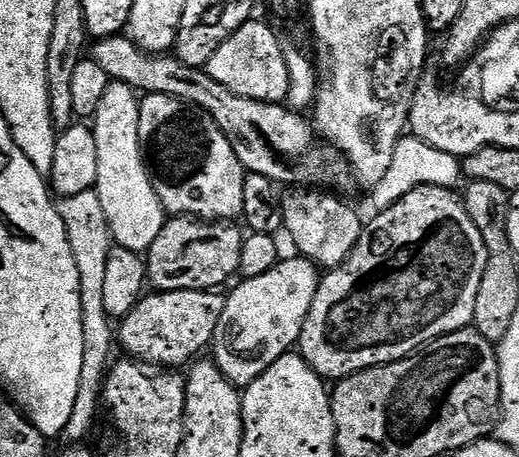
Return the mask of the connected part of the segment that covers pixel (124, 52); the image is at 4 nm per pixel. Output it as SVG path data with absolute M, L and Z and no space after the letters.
M126 34L109 36L106 40L94 40L88 56L96 62L96 66L101 66L107 72L111 80L124 82L142 94L171 96L207 112L216 126L220 126L224 138L228 138L232 150L236 150L236 158L240 158L247 173L264 174L268 179L283 185L292 183L294 176L301 174L302 144L310 144L316 140L311 121L307 117L305 120L301 111L285 103L269 104L232 94L228 86L220 86L220 82L213 80L205 68L184 66L184 62L180 62L173 54L145 52L136 47Z

